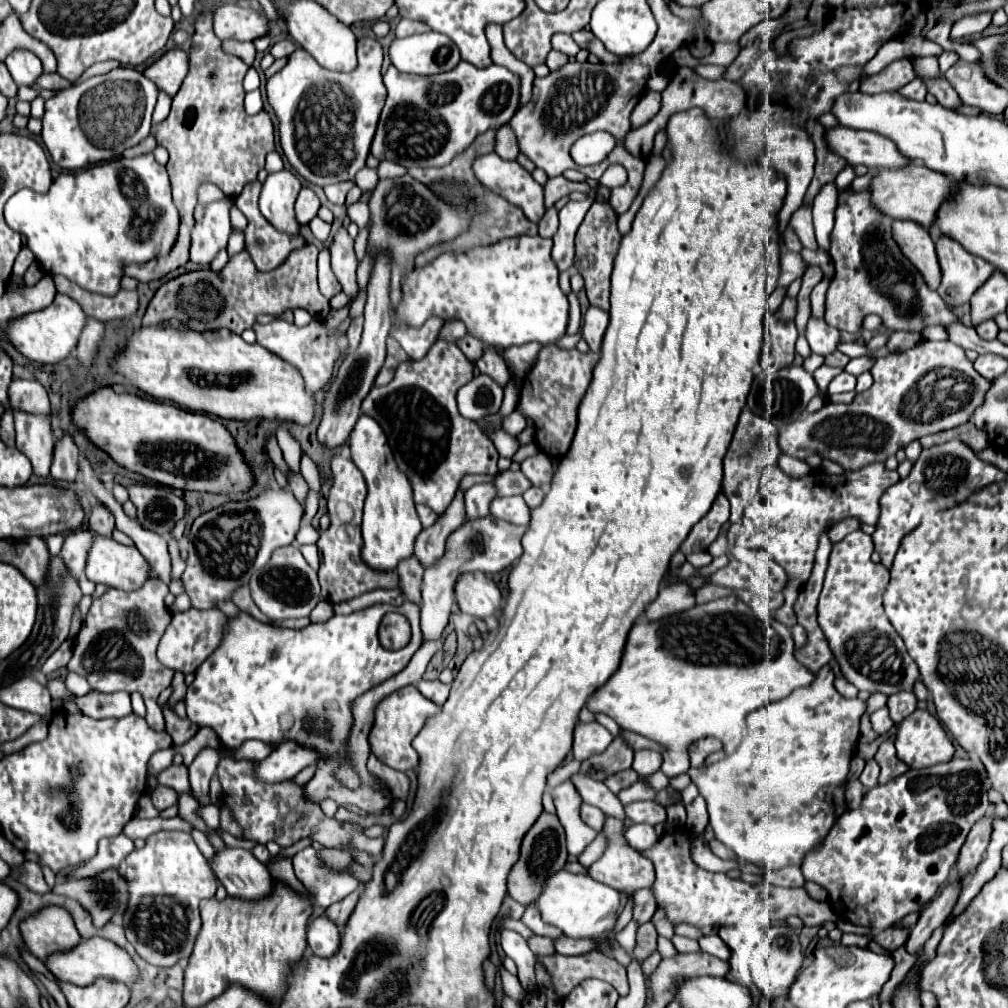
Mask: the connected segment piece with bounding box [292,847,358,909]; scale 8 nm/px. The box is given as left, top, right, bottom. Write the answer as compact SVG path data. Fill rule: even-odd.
M312 847L298 851L292 863L296 877L308 891L314 893L316 905L320 905L322 909L328 909L332 903L338 903L358 887L358 881L352 879L348 873L326 873L326 867L318 861L316 849Z

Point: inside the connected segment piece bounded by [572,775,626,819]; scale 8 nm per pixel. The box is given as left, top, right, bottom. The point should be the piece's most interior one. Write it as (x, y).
(593, 792)

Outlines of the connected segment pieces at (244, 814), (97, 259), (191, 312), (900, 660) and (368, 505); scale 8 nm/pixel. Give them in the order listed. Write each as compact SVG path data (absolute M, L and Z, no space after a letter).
M220 747L220 763L216 775L222 785L222 801L230 807L232 817L242 827L242 837L246 841L262 843L276 841L280 847L292 847L296 841L310 837L314 843L324 847L344 847L350 839L344 827L336 819L328 819L318 803L308 803L304 799L304 787L296 787L292 781L266 785L256 779L256 761L234 759L234 749Z
M152 153L140 155L136 159L120 157L76 173L60 173L52 181L50 191L44 195L22 189L8 199L4 217L14 231L26 237L28 247L46 273L64 275L80 287L100 295L118 293L122 263L144 263L160 255L168 255L172 243L176 243L176 231L180 225L180 215L176 215L166 167L160 165Z
M306 243L306 247L293 251L281 266L262 273L256 269L250 255L242 251L228 261L222 273L200 269L164 283L152 297L142 323L160 325L176 321L194 331L226 327L232 333L240 335L244 329L250 329L254 325L258 315L280 317L286 309L304 309L314 319L322 319L330 311L330 301L320 293L316 283L316 257L318 247Z
M854 531L834 545L818 601L818 625L822 627L844 677L852 685L870 693L880 691L886 695L912 691L920 677L918 667L908 655L904 641L886 619L882 597L888 587L890 571L884 565L872 563L872 551L872 537L862 531Z
M360 415L356 427L350 433L348 443L352 451L352 461L362 471L368 485L368 497L364 503L364 519L362 519L362 535L364 535L362 559L372 569L392 571L398 567L402 559L414 553L414 539L422 531L420 519L414 509L410 479L396 467L386 435L372 417Z

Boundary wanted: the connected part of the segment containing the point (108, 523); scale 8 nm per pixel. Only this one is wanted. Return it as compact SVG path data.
M96 503L96 507L92 507L90 529L98 535L110 535L112 533L114 523L112 523L112 513L108 513L108 507L100 507L100 503Z

